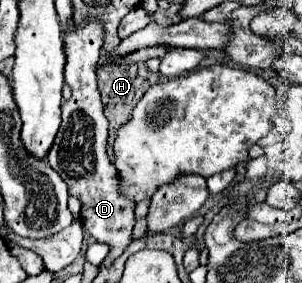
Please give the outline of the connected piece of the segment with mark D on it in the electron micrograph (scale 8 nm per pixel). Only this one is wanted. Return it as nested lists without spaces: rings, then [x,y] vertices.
[[[87,18],[83,24],[71,22],[71,28],[63,28],[63,50],[67,56],[65,64],[65,82],[71,86],[73,96],[63,102],[63,122],[57,132],[55,144],[47,154],[49,166],[59,172],[59,176],[65,180],[69,194],[77,196],[83,204],[81,210],[81,222],[85,230],[97,240],[107,244],[111,250],[102,265],[109,267],[123,254],[127,244],[131,242],[131,230],[135,224],[133,208],[135,204],[127,200],[119,192],[119,178],[117,170],[113,168],[109,156],[107,156],[107,126],[109,120],[103,114],[101,96],[97,90],[97,78],[95,78],[95,66],[101,58],[101,46],[103,46],[103,34],[105,26],[97,18]]]

